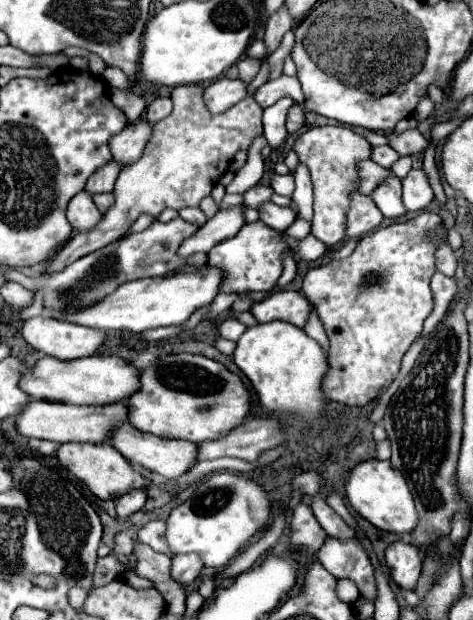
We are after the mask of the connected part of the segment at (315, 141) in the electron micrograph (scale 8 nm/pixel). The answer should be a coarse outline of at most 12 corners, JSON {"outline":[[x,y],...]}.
{"outline":[[312,127],[294,151],[314,185],[312,235],[346,239],[356,161],[372,145],[348,127]]}

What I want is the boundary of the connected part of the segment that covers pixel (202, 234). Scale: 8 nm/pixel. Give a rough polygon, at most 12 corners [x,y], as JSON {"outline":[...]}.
{"outline":[[244,205],[220,209],[192,237],[180,255],[208,253],[242,229]]}

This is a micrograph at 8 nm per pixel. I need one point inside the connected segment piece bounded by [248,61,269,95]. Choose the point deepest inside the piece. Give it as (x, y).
(262, 77)

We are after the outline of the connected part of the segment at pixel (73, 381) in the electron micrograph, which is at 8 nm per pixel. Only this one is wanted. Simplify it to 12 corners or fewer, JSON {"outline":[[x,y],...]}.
{"outline":[[116,355],[42,357],[20,379],[32,399],[108,405],[140,387]]}

